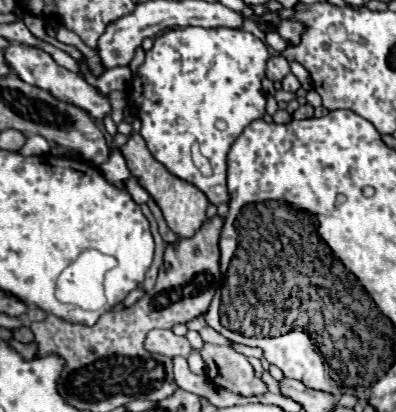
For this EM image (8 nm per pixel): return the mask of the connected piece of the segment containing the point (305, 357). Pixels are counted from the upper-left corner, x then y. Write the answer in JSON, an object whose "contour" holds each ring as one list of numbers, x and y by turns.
{"contour":[[216,290,212,302,205,313,206,323,222,334,226,338,230,338,232,342,238,344,244,344,244,346,260,346,264,350,264,358,278,366,284,376,288,378,296,378,300,382,304,382,308,388,314,388,314,390,324,390,324,392,334,392,334,380,330,378,328,374,328,366,326,366,326,360,322,356,321,352,317,349,316,345,310,339,310,336,302,330,290,330,288,334,282,334,282,336,276,336,276,338,262,338,262,336,248,337,242,335,240,332,231,331,228,328,223,327,220,324,220,307,221,307,221,291]]}

